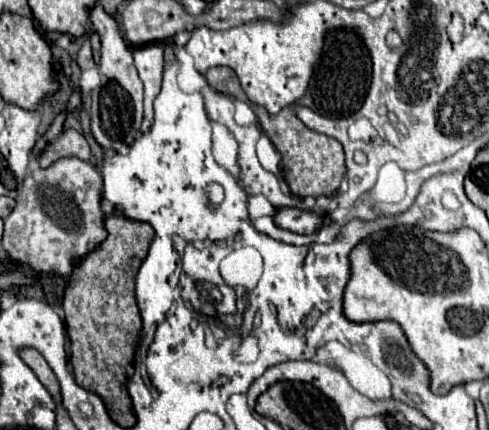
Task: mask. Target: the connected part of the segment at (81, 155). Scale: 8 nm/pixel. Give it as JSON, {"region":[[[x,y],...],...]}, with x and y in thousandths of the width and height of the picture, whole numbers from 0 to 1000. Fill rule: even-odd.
{"region":[[[133,302],[117,326],[108,326],[92,344],[92,353],[84,358],[80,386],[96,391],[108,377],[117,377],[125,367],[141,367],[141,363],[157,363],[170,377],[186,372],[186,349],[182,349],[178,326],[162,307],[153,307],[153,302]]]}

